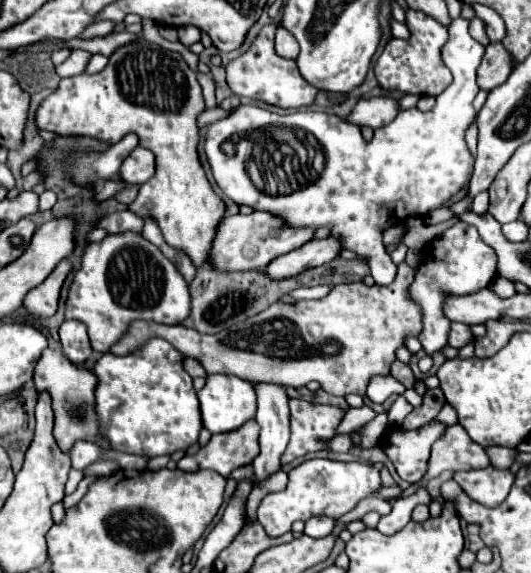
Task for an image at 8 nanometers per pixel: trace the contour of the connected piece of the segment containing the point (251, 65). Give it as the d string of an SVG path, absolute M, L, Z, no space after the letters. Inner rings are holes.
M268 24L262 28L260 36L252 42L250 50L244 52L240 58L232 60L226 66L226 80L230 90L236 96L246 96L252 100L262 100L266 104L272 106L280 106L280 108L302 108L302 106L310 106L318 94L318 90L314 86L310 86L298 72L298 66L294 60L286 60L280 58L274 52L274 32L276 26Z

